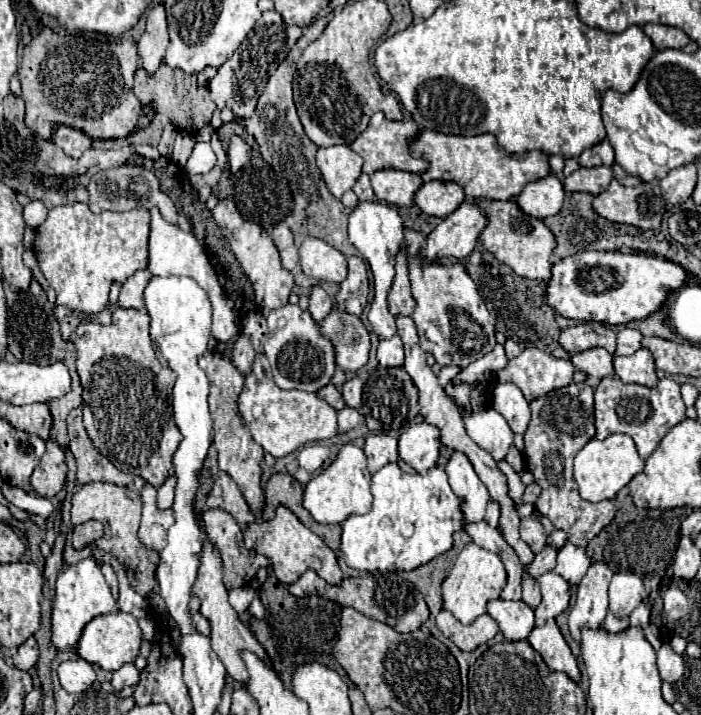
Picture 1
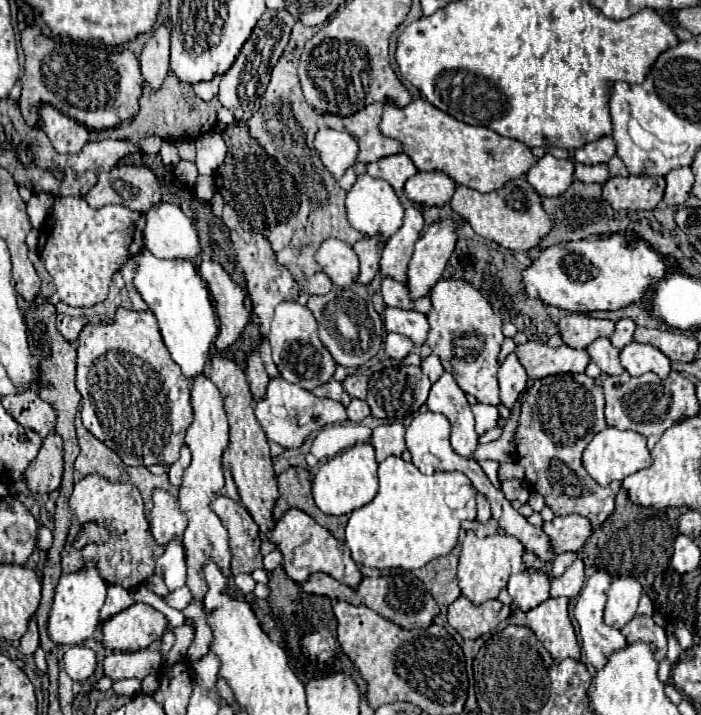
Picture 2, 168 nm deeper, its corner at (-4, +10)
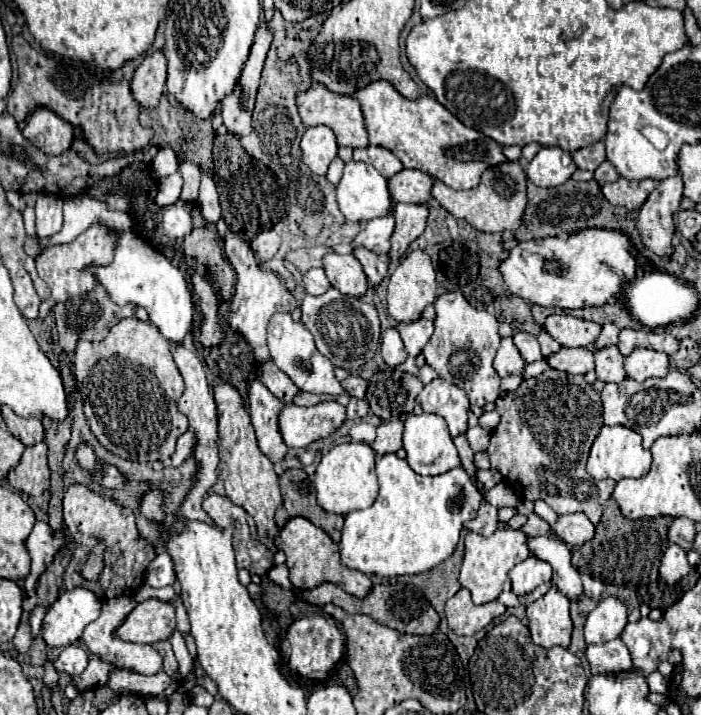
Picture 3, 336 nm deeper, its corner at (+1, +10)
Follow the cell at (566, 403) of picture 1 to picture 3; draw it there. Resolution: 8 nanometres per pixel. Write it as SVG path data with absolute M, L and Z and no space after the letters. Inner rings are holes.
M549 369L539 377L525 379L507 397L499 397L495 401L495 411L501 415L501 421L493 429L491 443L487 447L491 469L499 471L503 475L503 481L521 499L529 499L529 501L543 499L557 515L581 511L589 517L593 525L597 525L603 513L603 505L613 493L615 481L613 479L595 481L585 469L589 449L595 437L599 435L599 429L603 427L603 415L601 415L599 393L589 383L585 383L583 375L569 375L565 371Z

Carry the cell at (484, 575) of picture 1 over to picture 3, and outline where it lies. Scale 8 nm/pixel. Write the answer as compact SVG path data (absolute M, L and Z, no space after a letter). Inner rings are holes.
M505 527L505 529L497 529L491 537L481 537L479 533L469 531L465 535L465 557L463 557L463 565L461 565L459 583L471 591L475 605L495 601L501 591L511 589L509 571L517 563L525 561L529 557L529 553L531 551L527 547L527 537L523 531Z

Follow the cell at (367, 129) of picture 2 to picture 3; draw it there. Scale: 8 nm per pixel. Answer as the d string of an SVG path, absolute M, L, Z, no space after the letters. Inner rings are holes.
M313 81L307 91L297 95L297 109L299 109L299 117L301 117L305 127L315 127L315 125L331 127L335 137L337 137L337 143L341 147L355 149L355 147L367 147L369 145L361 105L357 99L341 97L339 93L329 93L329 89L325 89L325 85L317 85Z

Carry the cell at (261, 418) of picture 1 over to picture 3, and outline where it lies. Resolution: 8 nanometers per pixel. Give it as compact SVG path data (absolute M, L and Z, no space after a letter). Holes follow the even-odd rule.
M323 401L313 407L285 405L279 415L281 435L287 447L307 447L313 441L329 437L345 423L345 407L337 401Z

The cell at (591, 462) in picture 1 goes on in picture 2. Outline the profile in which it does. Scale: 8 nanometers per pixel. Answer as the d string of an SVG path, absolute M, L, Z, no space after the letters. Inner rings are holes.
M606 427L584 449L582 465L584 465L586 473L598 485L608 485L612 481L624 481L628 475L650 467L652 459L650 459L650 451L646 447L646 437L642 437L636 431L620 431L620 429L614 429L614 427Z

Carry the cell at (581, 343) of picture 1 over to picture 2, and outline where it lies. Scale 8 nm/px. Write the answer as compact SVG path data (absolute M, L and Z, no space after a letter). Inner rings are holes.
M570 313L558 321L558 329L566 345L574 349L586 349L598 337L612 337L614 321L594 319L584 313Z

